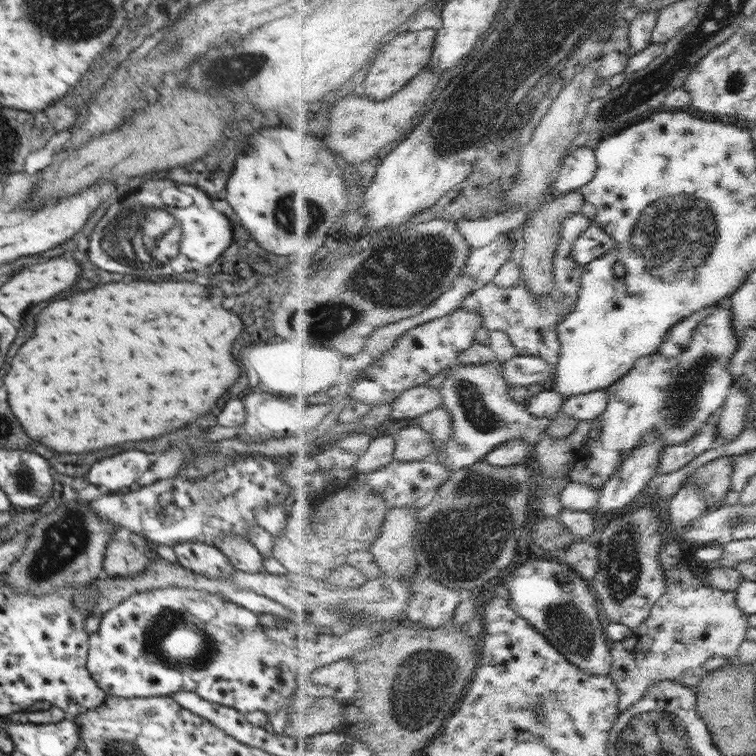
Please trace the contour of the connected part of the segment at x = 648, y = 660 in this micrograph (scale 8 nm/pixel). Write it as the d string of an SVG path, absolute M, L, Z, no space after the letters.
M685 562L667 574L667 578L668 592L655 607L648 621L644 622L640 629L634 630L632 637L626 641L612 642L615 661L610 674L620 687L622 712L628 711L630 707L644 699L650 687L664 680L677 680L697 689L716 670L737 664L740 646L747 640L750 622L740 607L738 591L724 591L711 585L706 586Z

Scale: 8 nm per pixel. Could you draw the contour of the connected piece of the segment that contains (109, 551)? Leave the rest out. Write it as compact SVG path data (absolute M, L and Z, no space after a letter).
M112 540L108 543L101 573L105 575L130 575L144 571L149 558L129 541Z

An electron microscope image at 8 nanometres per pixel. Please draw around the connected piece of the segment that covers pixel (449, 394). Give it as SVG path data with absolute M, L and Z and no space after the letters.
M496 360L486 364L458 363L448 370L448 377L442 384L442 393L444 393L444 405L455 416L456 432L454 432L452 442L448 442L448 446L438 455L436 454L436 458L454 472L464 467L472 467L480 461L486 461L490 452L494 452L500 445L520 437L524 437L526 441L530 441L534 445L534 448L538 448L542 433L549 430L549 426L554 420L553 417L550 419L536 417L528 408L526 401L517 402L516 398L512 398L510 382L506 379L506 369L504 368L505 363Z

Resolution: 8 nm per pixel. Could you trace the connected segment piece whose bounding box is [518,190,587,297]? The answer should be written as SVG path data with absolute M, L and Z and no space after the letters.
M581 190L567 193L565 196L551 197L542 209L538 209L530 226L524 230L524 244L518 259L523 266L525 280L536 297L546 297L546 295L552 295L558 291L556 254L558 254L560 244L562 244L564 224L568 218L582 212L586 202L587 200Z

